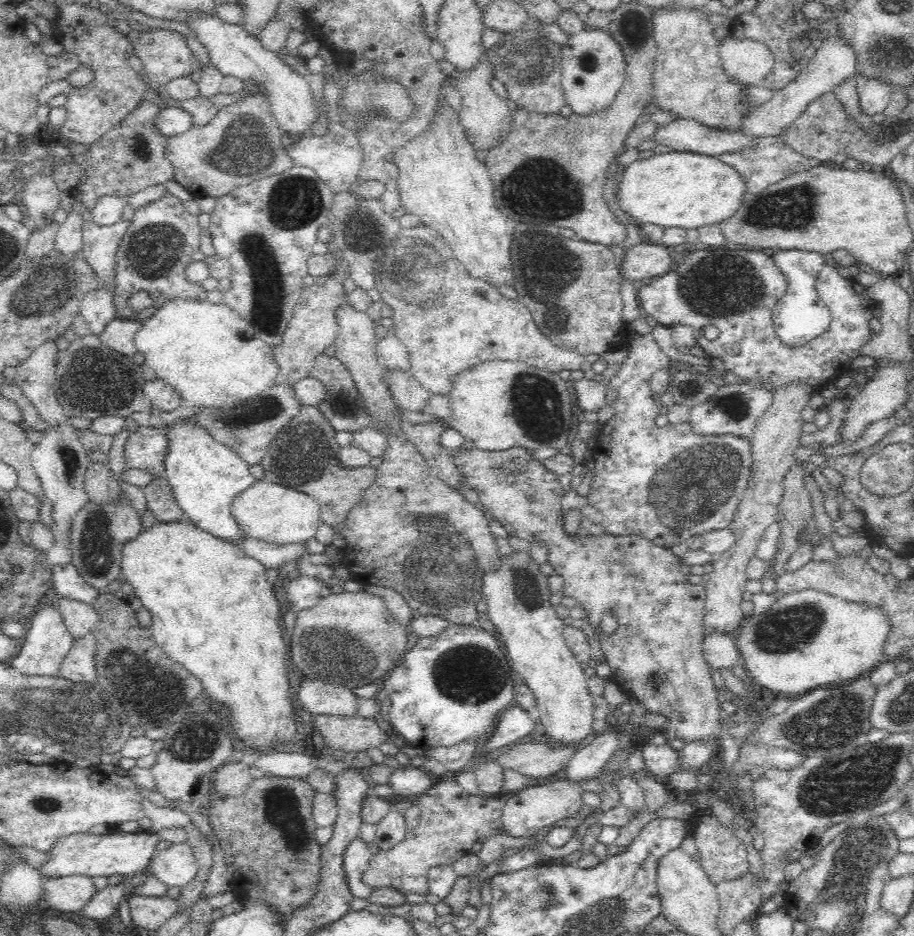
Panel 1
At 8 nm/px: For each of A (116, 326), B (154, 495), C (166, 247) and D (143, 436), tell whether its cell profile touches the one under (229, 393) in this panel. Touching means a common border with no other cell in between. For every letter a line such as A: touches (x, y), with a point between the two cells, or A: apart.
A: touches (133, 335)
B: apart
C: touches (181, 295)
D: apart

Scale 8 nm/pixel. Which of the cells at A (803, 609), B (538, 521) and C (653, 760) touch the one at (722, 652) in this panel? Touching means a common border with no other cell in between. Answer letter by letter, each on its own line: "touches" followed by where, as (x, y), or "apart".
A: touches (737, 649)
B: touches (702, 653)
C: apart

